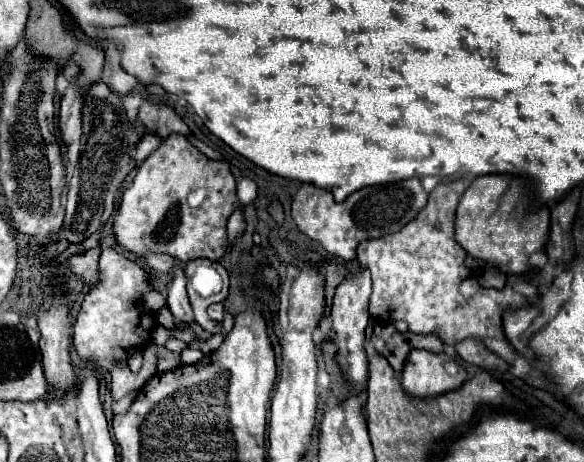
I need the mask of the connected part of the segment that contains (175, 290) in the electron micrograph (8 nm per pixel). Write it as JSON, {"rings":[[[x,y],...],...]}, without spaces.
{"rings":[[[179,266],[173,268],[173,282],[167,294],[167,306],[173,312],[173,316],[179,322],[193,322],[193,312],[191,312],[191,304],[187,298],[187,290],[185,290],[185,274]]]}

